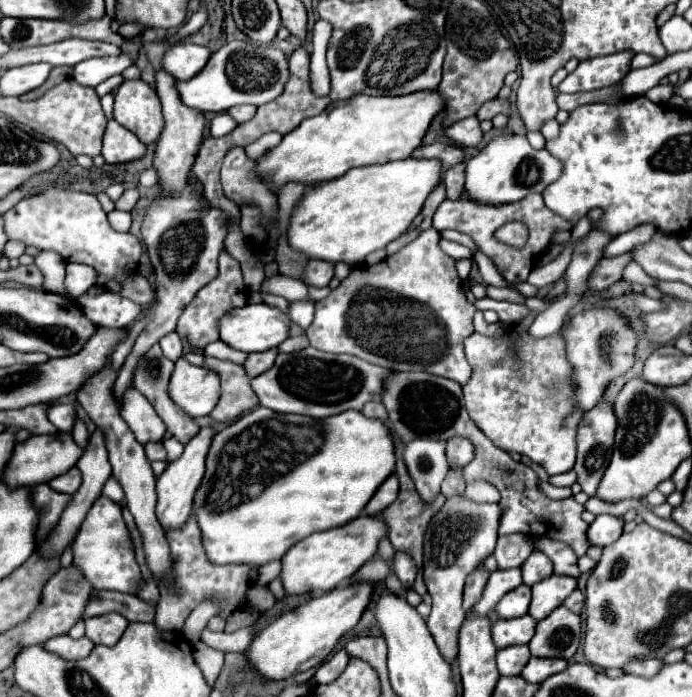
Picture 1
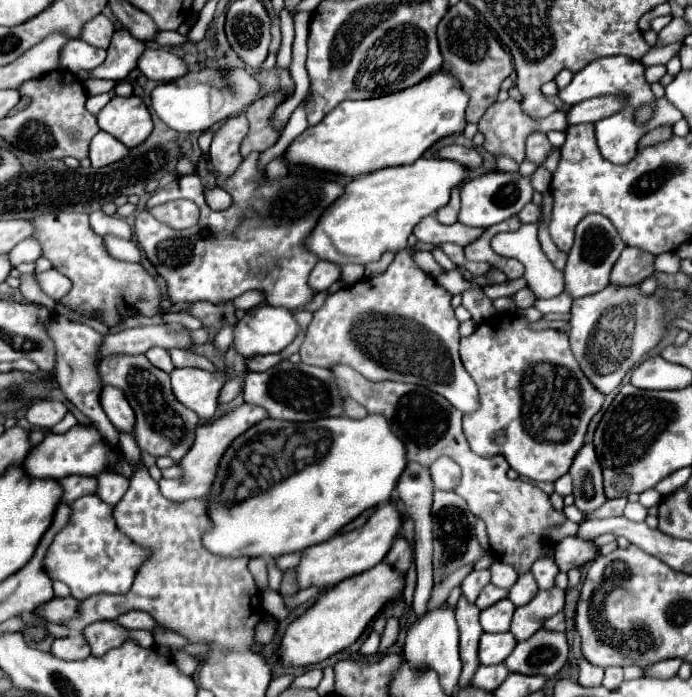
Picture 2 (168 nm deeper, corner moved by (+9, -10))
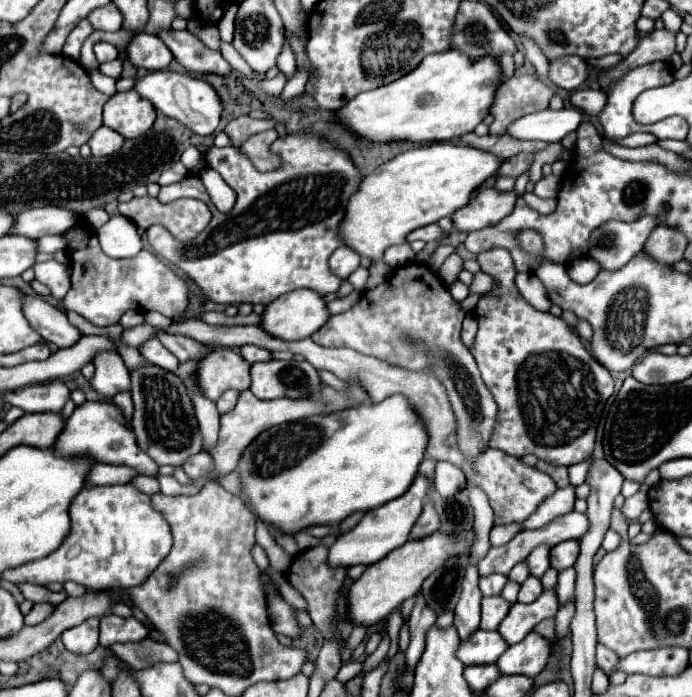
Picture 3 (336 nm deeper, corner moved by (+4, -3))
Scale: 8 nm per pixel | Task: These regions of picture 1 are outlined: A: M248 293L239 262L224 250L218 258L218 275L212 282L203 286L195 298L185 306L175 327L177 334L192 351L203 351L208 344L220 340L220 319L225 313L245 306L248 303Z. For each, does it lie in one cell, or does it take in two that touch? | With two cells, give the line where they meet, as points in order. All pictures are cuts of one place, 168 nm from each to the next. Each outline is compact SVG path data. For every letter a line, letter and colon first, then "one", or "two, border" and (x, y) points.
A: one

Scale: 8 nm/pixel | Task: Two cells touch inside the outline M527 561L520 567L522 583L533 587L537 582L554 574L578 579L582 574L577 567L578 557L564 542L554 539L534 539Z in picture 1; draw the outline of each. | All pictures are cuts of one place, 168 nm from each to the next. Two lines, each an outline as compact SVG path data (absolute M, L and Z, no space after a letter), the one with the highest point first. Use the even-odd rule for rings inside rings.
M539 538L534 539L533 548L541 550L547 555L549 561L553 563L553 573L557 575L569 576L578 579L582 574L577 567L578 557L573 549L566 546L564 542L554 539Z
M532 549L527 561L520 567L522 570L522 583L533 587L537 582L553 574L553 563L541 550Z

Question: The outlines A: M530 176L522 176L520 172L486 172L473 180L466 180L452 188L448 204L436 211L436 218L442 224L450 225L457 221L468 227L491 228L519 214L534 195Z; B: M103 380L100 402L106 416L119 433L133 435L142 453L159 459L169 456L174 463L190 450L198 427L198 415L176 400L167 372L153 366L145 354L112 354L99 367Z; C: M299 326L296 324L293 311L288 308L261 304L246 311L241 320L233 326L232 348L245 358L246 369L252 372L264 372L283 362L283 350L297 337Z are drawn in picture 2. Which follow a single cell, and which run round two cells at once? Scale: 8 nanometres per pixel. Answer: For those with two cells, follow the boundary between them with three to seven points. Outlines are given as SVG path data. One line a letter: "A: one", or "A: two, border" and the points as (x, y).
A: two, border (461, 185), (460, 203), (457, 220)
B: two, border (104, 385), (115, 386), (124, 394), (135, 415), (133, 434)
C: two, border (280, 353), (268, 353), (245, 359)

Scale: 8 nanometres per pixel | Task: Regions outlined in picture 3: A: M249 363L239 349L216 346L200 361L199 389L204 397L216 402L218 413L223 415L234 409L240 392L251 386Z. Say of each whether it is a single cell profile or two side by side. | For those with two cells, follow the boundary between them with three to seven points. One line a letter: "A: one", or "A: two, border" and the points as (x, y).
A: two, border (239, 392), (234, 389), (226, 390), (216, 402)

